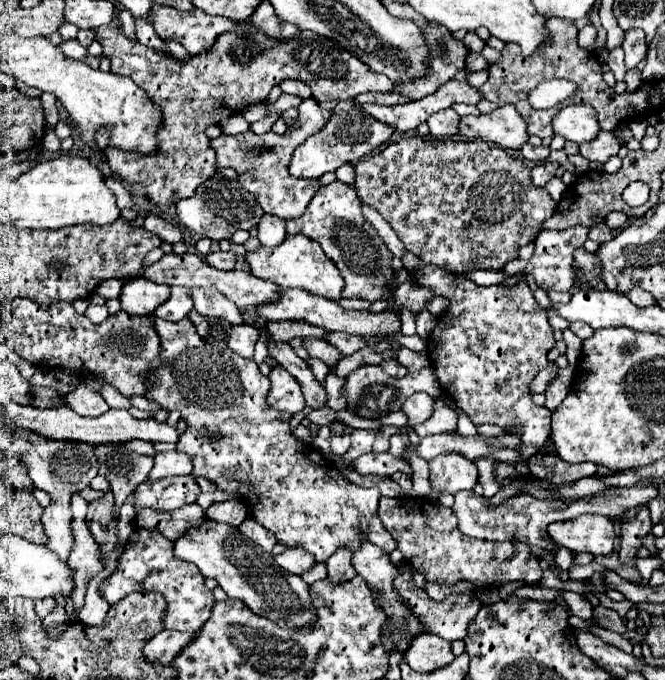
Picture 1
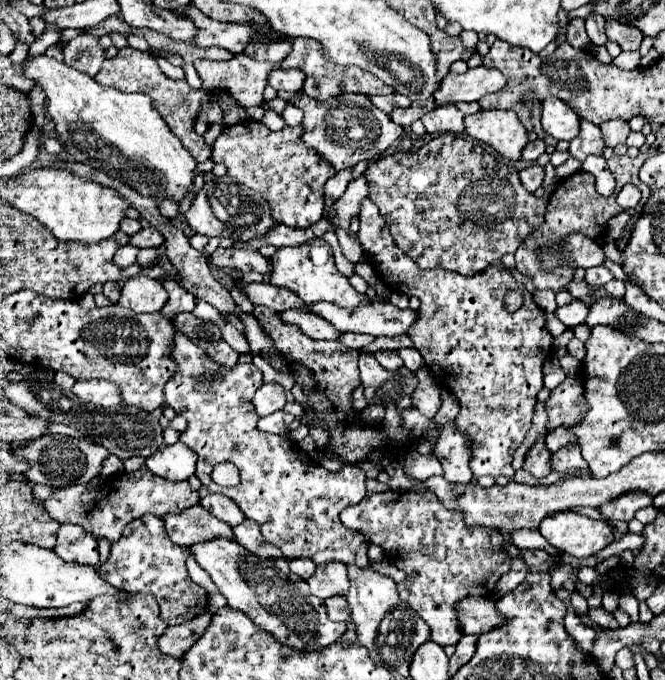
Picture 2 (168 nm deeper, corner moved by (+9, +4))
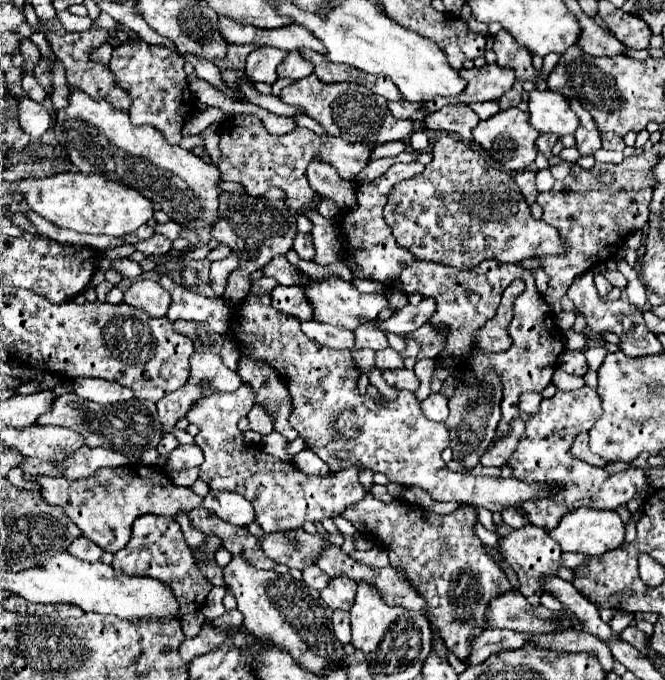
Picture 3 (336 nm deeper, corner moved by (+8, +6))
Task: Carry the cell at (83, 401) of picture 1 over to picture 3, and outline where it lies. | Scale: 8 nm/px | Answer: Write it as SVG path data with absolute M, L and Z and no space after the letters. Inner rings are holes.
M100 378L72 380L72 388L84 400L92 400L92 402L102 404L102 406L122 404L134 396L130 388L126 388L118 382L108 382L108 380L100 380Z

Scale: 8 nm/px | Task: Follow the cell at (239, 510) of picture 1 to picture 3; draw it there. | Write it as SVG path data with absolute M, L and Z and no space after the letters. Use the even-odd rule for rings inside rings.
M210 490L210 494L204 498L204 508L212 510L222 520L226 520L234 526L248 526L250 522L254 522L252 504L246 502L246 498L242 498L236 492Z

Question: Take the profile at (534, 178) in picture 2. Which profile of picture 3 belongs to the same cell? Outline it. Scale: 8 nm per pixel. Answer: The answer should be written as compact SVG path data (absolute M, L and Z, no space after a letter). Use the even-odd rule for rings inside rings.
M522 170L516 174L516 184L520 186L524 198L528 204L532 204L538 196L538 190L536 190L536 172L534 170Z

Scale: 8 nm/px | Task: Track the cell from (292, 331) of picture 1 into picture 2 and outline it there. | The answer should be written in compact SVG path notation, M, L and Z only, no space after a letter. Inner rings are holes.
M285 310L281 312L281 318L283 322L289 322L289 324L295 324L303 330L303 334L307 334L309 338L315 338L315 340L339 340L341 332L329 324L325 318L313 314L311 310Z

